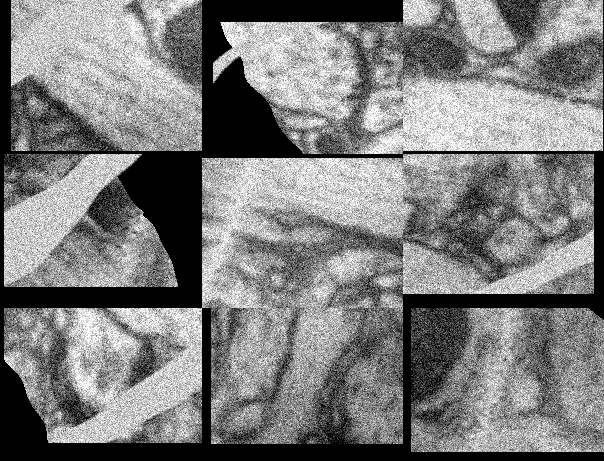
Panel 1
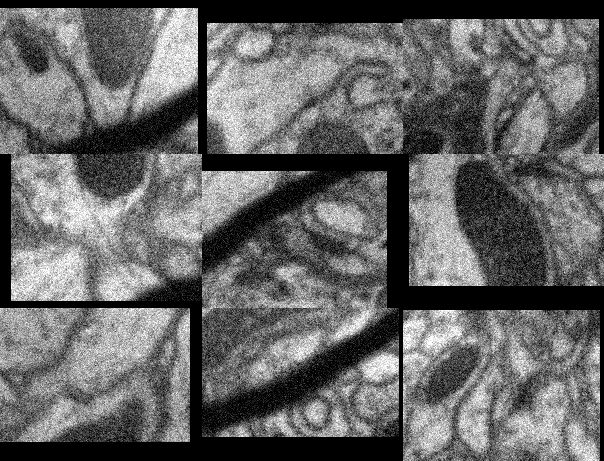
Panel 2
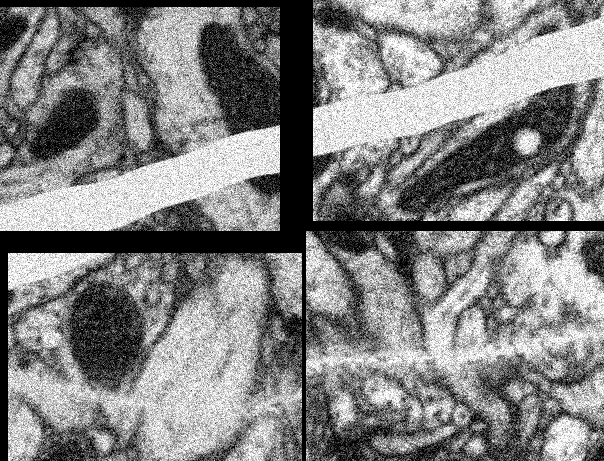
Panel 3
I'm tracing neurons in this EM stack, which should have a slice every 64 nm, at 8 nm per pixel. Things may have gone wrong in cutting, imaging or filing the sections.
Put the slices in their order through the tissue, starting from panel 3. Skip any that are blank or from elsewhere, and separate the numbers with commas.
3, 2, 1

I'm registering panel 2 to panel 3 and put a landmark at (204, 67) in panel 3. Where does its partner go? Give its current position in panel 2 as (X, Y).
(460, 205)

